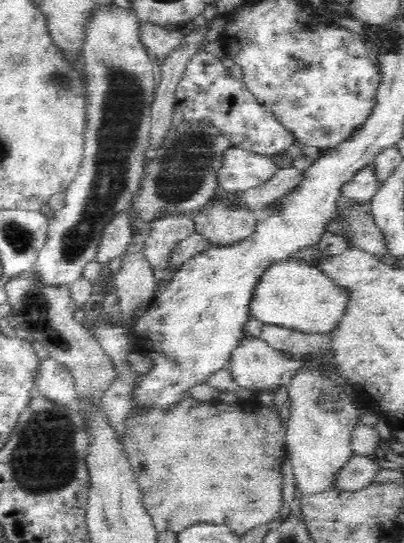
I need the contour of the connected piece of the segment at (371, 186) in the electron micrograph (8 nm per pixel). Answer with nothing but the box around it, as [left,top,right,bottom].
[339,162,379,204]

